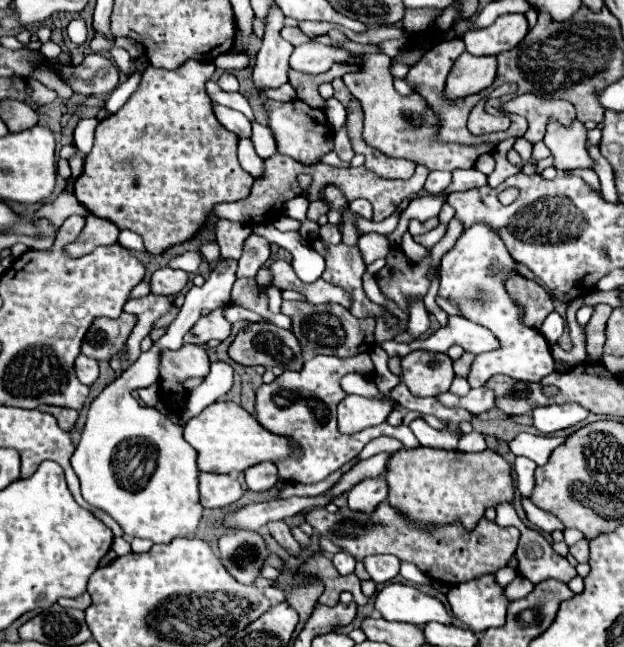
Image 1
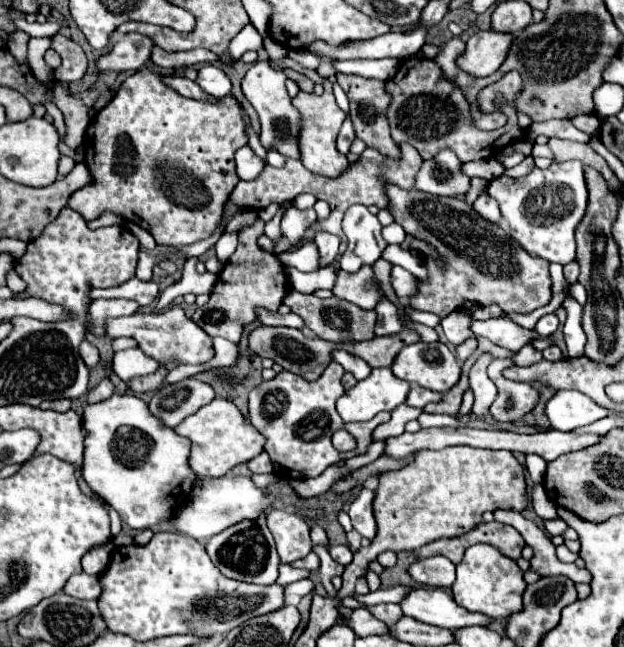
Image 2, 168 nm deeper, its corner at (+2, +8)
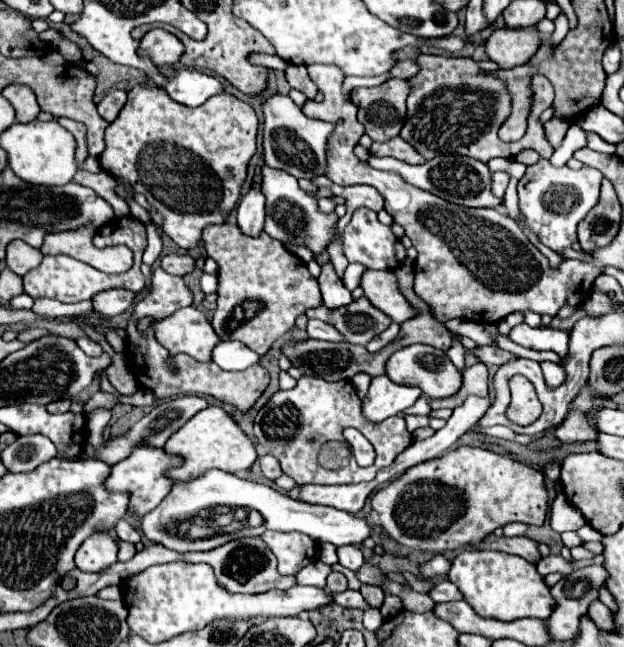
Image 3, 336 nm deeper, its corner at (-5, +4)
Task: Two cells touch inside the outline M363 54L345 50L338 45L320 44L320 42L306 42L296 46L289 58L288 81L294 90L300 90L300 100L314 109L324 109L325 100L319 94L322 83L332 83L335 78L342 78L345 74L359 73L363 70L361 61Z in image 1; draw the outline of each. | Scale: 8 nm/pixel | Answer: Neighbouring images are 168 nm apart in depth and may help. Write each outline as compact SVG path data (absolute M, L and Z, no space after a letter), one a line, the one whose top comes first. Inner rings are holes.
M306 42L296 46L289 58L289 67L303 74L317 75L327 72L336 64L361 64L363 54L345 50L338 45Z
M336 64L327 72L317 75L303 74L292 67L288 69L288 81L294 90L300 90L300 100L314 109L324 109L325 100L319 94L322 83L332 83L335 78L342 78L345 74L359 73L363 70L361 64Z

